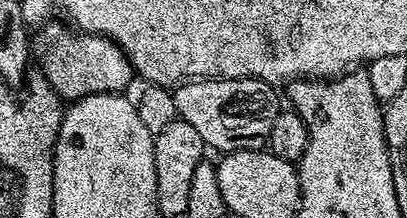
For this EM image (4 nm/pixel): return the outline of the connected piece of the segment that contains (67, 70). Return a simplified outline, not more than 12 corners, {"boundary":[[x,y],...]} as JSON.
{"boundary":[[58,21],[33,34],[37,68],[59,98],[122,93],[126,52]]}

